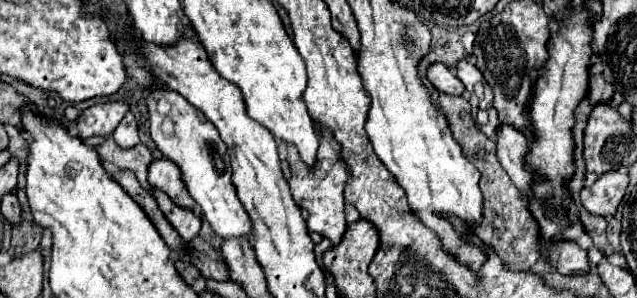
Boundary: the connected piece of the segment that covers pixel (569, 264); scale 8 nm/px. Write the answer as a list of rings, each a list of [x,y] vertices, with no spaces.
[[[551,241],[549,261],[563,275],[583,275],[589,269],[587,251],[581,249],[575,241]]]

